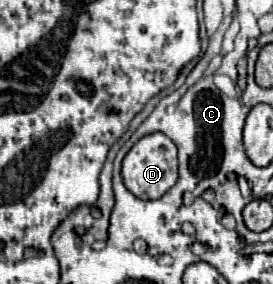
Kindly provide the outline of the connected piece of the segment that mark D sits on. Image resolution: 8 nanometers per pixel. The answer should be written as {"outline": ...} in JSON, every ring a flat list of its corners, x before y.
{"outline":[[161,132,143,136,123,158,123,182,141,200,161,198,177,182,177,146]]}

